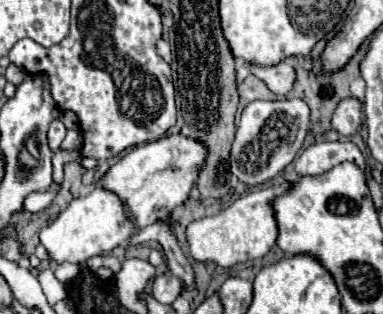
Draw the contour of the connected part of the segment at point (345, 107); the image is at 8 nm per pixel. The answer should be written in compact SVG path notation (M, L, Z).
M344 98L332 116L332 128L338 134L352 136L360 130L362 116L364 116L362 102L358 98Z

